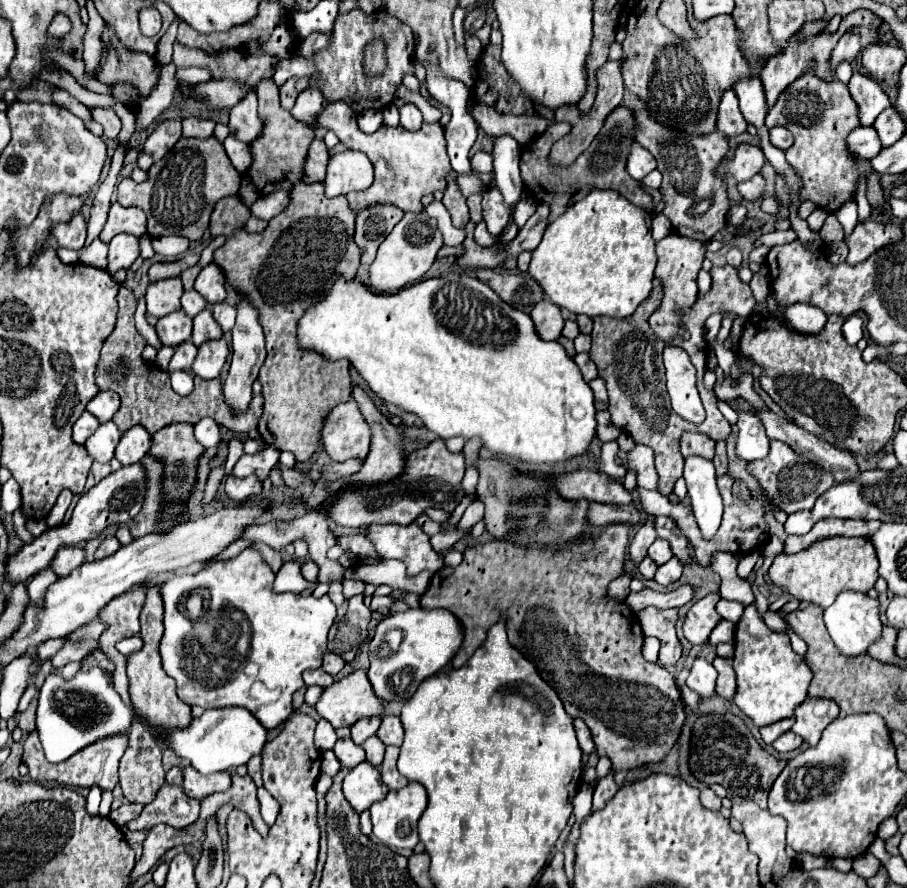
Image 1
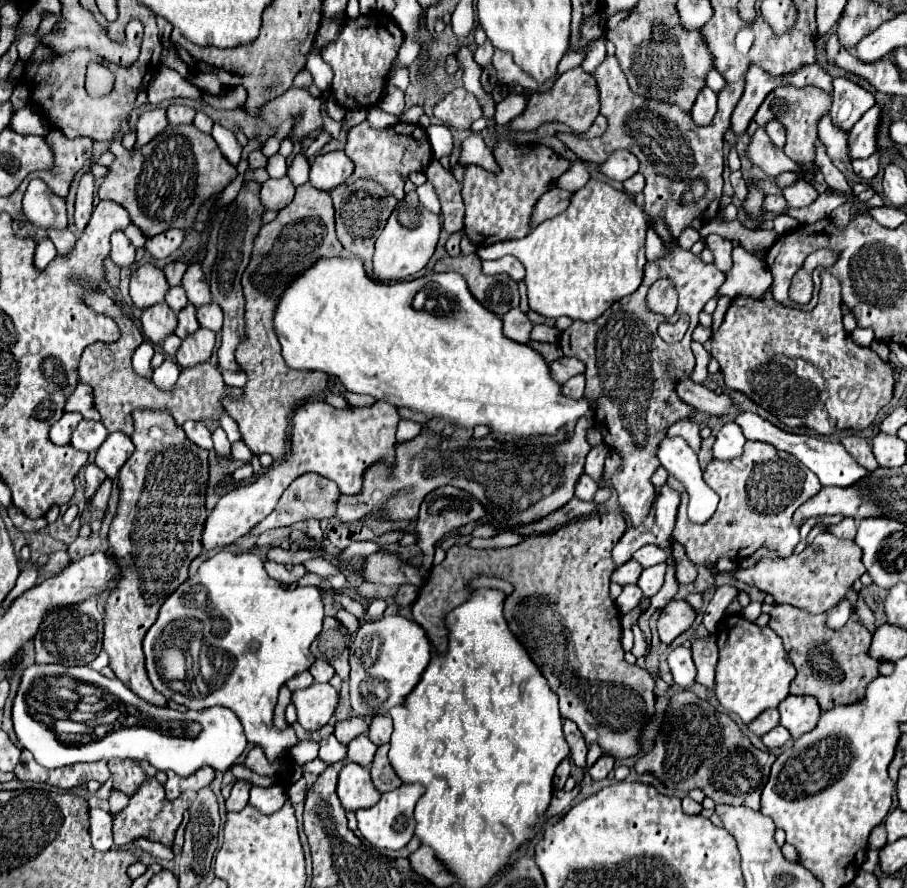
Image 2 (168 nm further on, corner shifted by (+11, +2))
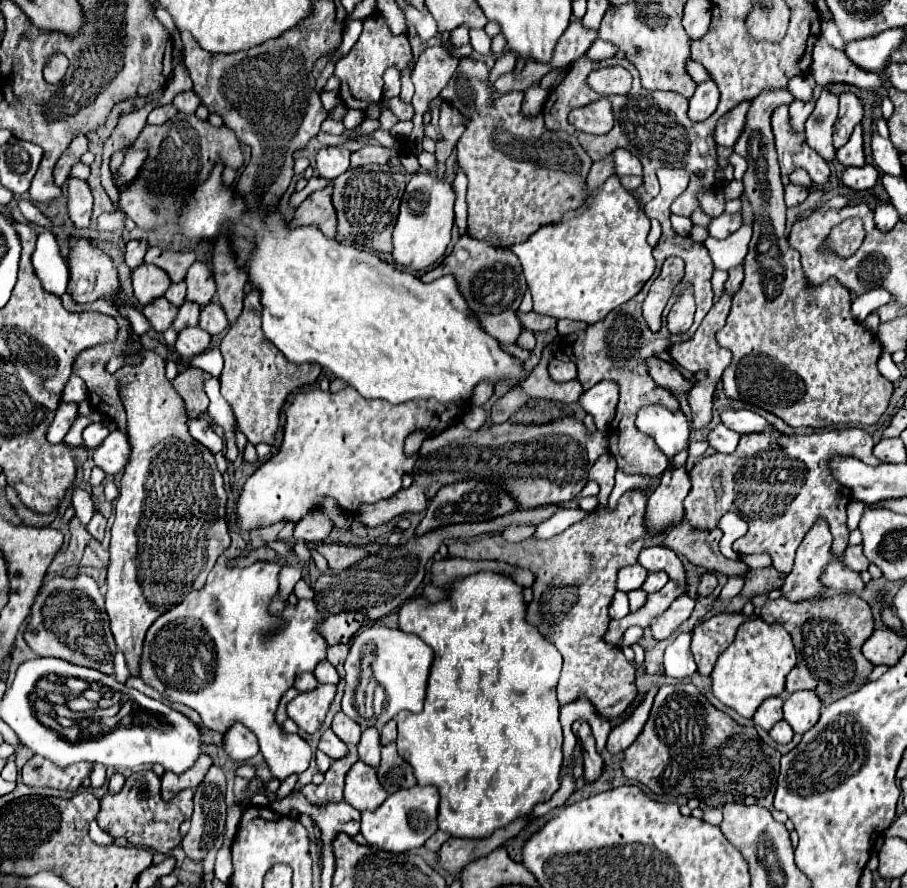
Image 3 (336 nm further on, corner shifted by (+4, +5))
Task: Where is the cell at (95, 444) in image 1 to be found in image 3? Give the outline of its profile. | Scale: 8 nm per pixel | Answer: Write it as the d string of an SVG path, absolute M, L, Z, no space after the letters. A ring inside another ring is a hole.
M92 423L92 425L88 425L88 427L84 429L82 437L84 437L84 441L86 441L86 447L94 449L94 447L98 447L98 445L106 439L108 433L110 433L110 431L108 431L108 427L106 427L104 423Z

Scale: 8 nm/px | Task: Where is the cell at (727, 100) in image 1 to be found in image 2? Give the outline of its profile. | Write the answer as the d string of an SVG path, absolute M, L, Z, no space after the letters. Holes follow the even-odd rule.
M703 88L693 104L691 118L699 126L709 126L709 122L713 122L715 112L717 112L717 94L711 88Z

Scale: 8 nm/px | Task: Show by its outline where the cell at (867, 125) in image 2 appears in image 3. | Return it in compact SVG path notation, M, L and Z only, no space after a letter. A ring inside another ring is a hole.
M858 125L850 137L850 141L836 151L836 161L844 167L862 167L864 151L862 151L862 127Z

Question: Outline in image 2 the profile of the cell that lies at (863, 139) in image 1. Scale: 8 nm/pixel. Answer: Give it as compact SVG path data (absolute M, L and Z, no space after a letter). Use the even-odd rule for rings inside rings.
M825 116L819 122L819 140L823 142L829 158L841 160L841 162L851 162L849 160L849 134L843 130L837 130L837 126L833 126L831 118Z

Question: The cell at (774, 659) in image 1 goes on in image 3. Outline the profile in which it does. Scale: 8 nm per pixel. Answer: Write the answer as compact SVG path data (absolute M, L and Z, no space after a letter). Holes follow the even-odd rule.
M762 619L744 621L734 643L718 657L712 671L712 693L714 697L734 709L738 715L752 719L754 711L768 697L784 693L786 675L796 665L796 651L788 631L776 623L766 623Z

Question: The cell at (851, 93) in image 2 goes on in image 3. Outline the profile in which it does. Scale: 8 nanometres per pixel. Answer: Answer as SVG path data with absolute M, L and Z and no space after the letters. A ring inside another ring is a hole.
M852 93L840 95L840 111L834 123L834 149L840 149L848 143L854 127L862 121L862 101Z

